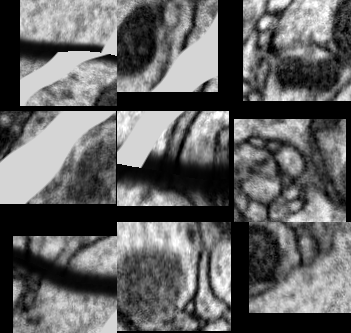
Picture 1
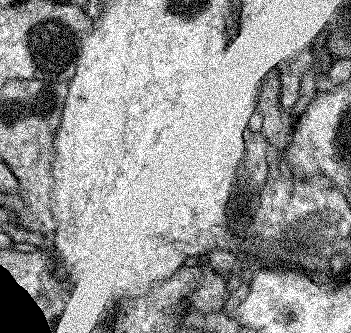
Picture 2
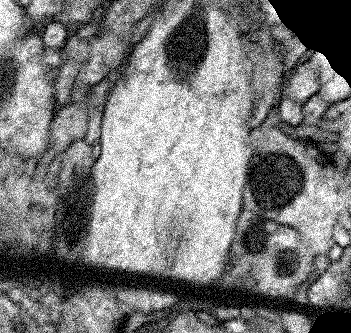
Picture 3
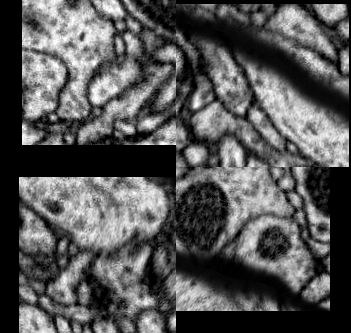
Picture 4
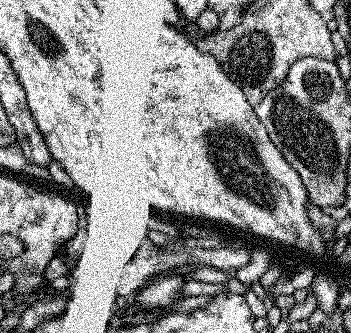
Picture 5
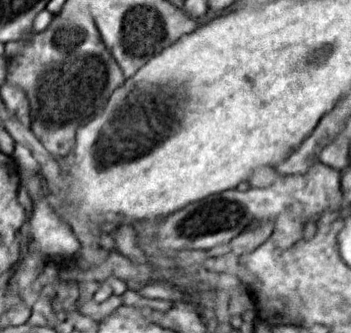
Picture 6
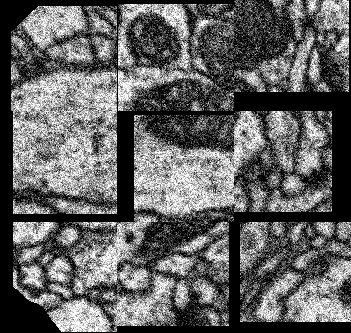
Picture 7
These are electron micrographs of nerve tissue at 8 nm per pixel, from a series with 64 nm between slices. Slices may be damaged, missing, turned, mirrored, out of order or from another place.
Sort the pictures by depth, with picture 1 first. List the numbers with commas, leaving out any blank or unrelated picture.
1, 2, 3, 4, 5, 6, 7

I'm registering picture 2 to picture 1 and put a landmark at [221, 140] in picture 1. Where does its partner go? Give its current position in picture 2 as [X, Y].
[316, 45]

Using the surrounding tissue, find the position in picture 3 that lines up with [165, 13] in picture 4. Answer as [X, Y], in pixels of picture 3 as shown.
[73, 200]

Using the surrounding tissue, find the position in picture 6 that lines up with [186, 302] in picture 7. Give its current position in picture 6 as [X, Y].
[249, 287]

